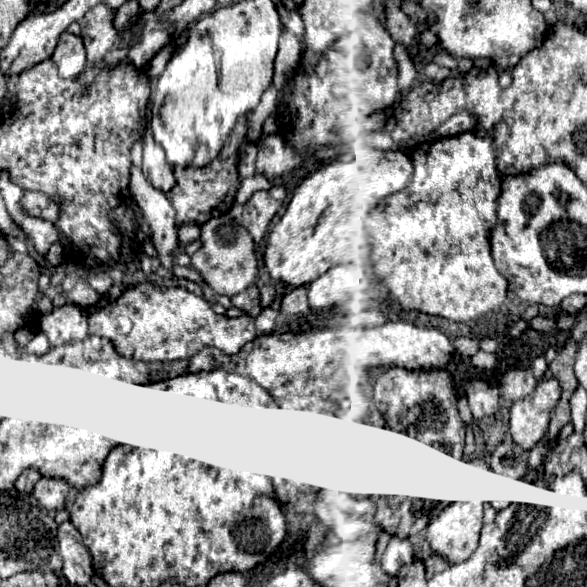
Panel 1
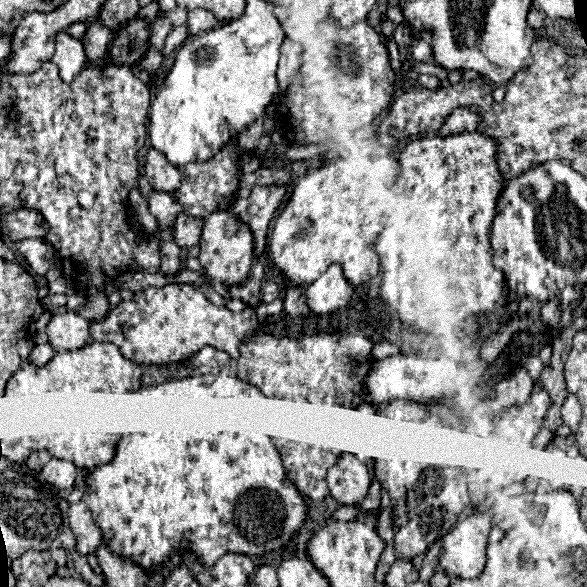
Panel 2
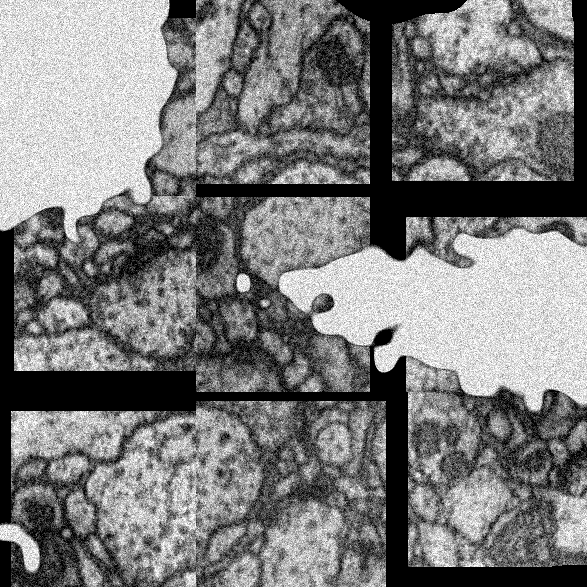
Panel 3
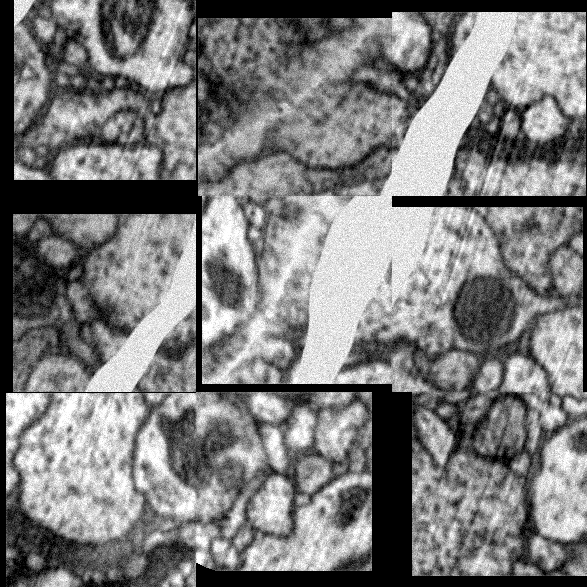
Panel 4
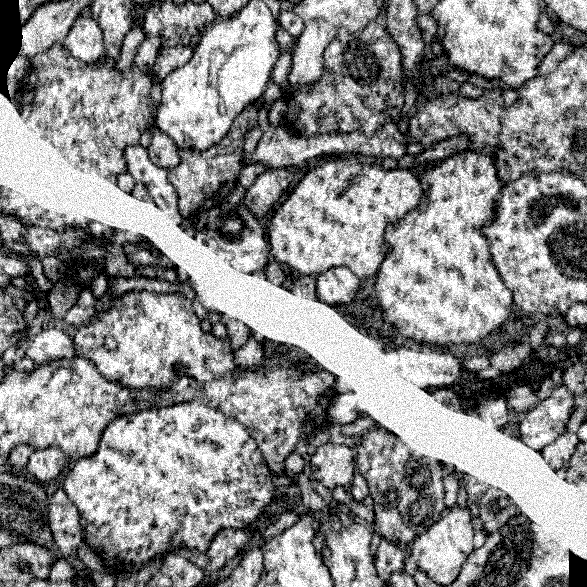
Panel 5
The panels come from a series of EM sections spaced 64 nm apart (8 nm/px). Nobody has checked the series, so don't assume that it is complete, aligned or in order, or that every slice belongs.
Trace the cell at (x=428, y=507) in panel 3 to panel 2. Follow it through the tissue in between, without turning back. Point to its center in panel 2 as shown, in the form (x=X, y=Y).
(x=403, y=573)

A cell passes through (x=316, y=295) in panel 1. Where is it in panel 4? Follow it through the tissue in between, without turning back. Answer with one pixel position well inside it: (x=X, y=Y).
(x=542, y=122)

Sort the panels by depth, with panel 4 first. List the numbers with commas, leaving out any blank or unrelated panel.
4, 2, 1, 5, 3

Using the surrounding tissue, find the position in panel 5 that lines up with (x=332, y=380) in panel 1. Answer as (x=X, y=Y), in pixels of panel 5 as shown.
(x=309, y=420)

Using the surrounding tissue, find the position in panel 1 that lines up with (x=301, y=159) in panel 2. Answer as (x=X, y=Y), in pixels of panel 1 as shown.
(x=298, y=162)

